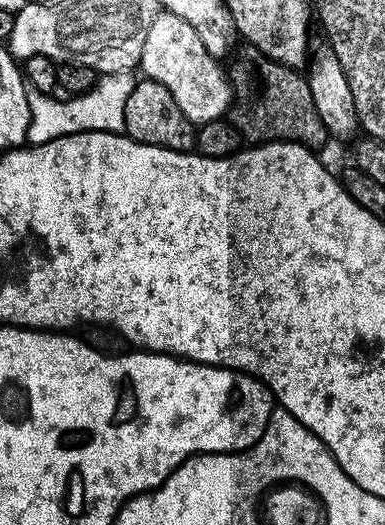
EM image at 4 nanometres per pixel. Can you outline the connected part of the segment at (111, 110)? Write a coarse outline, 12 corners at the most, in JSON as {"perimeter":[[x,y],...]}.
{"perimeter":[[134,70],[103,73],[85,93],[26,88],[26,142],[125,132]]}

